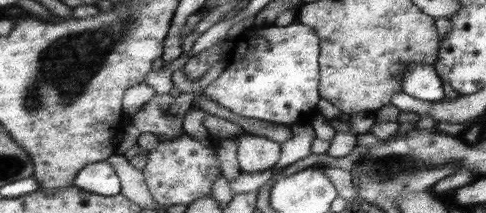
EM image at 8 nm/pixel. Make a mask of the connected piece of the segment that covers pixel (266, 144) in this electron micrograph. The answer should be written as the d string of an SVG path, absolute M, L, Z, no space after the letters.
M243 134L234 138L239 145L239 164L243 172L254 174L275 169L281 160L282 144L274 140Z

